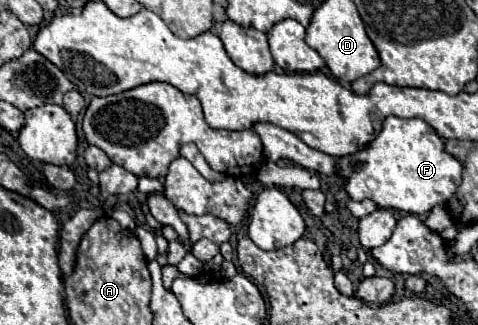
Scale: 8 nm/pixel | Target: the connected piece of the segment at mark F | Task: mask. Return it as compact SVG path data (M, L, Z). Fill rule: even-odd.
M388 116L384 120L382 132L376 140L352 156L344 156L340 162L340 174L346 178L344 190L352 200L372 200L380 208L402 210L408 214L424 216L434 206L446 204L460 180L462 162L446 152L444 138L420 118L402 120Z

